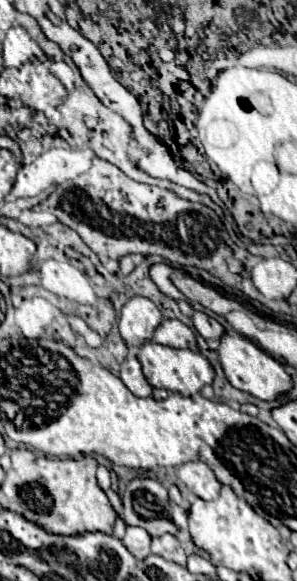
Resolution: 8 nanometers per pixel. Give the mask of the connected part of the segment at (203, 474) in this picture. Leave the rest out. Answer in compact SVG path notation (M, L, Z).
M186 462L176 470L176 476L202 500L216 500L222 484L204 462Z

